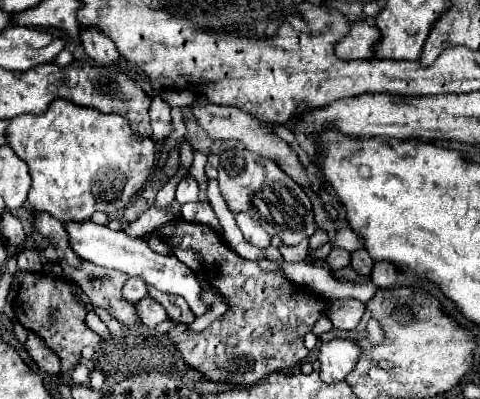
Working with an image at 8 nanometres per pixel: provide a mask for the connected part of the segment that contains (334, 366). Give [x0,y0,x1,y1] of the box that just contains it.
[317,339,361,383]

